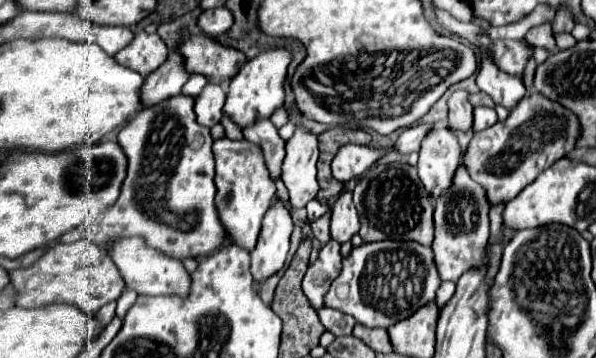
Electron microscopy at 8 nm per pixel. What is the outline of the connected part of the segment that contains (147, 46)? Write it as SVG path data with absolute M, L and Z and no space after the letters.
M140 30L134 42L130 42L130 46L120 50L114 56L114 60L146 78L156 68L162 66L166 56L168 56L168 48L158 34L146 34L144 30Z

